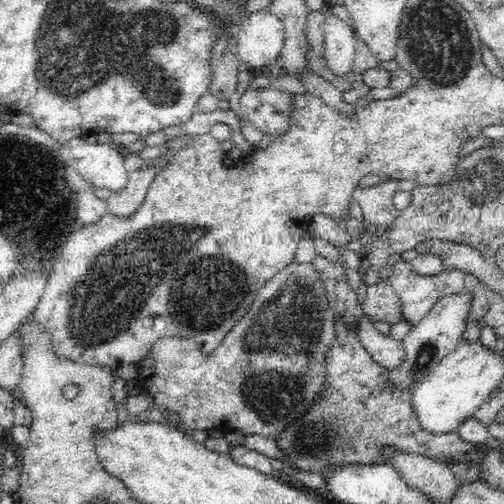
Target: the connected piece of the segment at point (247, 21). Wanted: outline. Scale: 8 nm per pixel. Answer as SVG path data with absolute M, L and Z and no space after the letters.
M270 10L246 16L234 35L237 58L247 63L256 77L281 56L285 43L284 25Z

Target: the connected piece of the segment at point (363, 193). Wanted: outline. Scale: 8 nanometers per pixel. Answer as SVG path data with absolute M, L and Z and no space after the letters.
M394 179L365 188L358 185L353 190L351 199L359 204L364 214L362 223L367 229L375 226L376 236L386 234L394 226L394 220L400 216L401 212L393 204L396 191L398 187Z

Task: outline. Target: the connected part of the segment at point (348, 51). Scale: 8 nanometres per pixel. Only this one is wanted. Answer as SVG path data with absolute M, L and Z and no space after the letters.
M335 15L326 17L324 33L324 52L326 66L338 78L346 78L352 70L354 60L355 32L349 22Z

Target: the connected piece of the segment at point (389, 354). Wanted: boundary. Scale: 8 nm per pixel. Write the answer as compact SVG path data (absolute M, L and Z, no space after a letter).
M362 315L358 320L357 334L370 357L388 369L394 369L404 362L406 353L402 341L395 340L389 335L380 334L374 327L374 321L368 315Z

